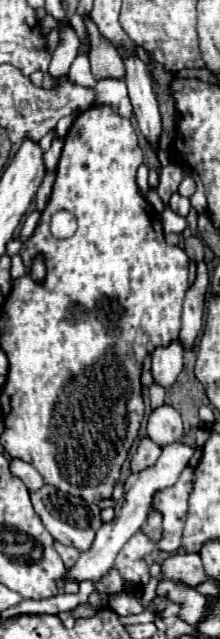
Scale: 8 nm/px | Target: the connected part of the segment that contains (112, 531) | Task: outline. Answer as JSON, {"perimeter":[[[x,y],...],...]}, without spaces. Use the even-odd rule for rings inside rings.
{"perimeter":[[[172,443],[172,445],[166,445],[166,447],[162,449],[160,459],[158,459],[152,467],[148,467],[148,469],[144,469],[144,471],[140,471],[140,473],[132,473],[132,475],[126,479],[126,483],[124,483],[124,497],[122,497],[122,501],[116,503],[116,507],[114,507],[114,511],[116,511],[114,519],[112,519],[110,523],[104,523],[104,525],[98,529],[92,547],[80,555],[80,559],[76,561],[76,565],[74,565],[72,569],[68,569],[68,573],[66,573],[64,579],[74,579],[74,581],[90,579],[90,581],[98,581],[98,579],[114,565],[114,559],[116,559],[118,551],[124,547],[124,543],[126,543],[136,531],[140,531],[140,527],[142,527],[144,521],[148,519],[152,495],[154,495],[156,491],[166,489],[166,487],[170,487],[170,485],[176,483],[180,471],[188,465],[192,453],[194,453],[192,447],[188,447],[188,445],[184,445],[184,443]]]}

